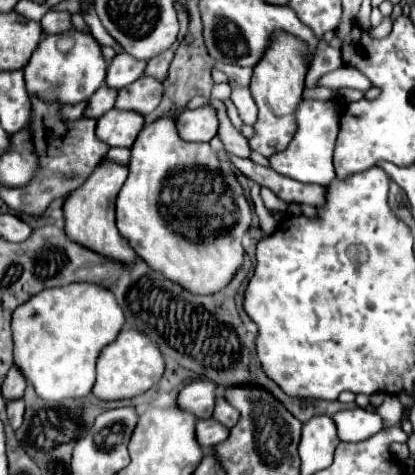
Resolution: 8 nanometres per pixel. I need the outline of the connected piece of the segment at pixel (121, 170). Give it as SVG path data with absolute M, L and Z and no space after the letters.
M102 163L94 169L94 173L80 185L80 189L72 191L70 197L64 203L64 229L70 241L76 241L78 245L84 245L86 249L92 249L94 253L100 253L102 257L112 257L112 261L120 261L120 265L132 265L136 261L134 249L118 235L116 221L114 221L114 203L118 197L118 191L122 189L126 181L128 169L116 163Z

